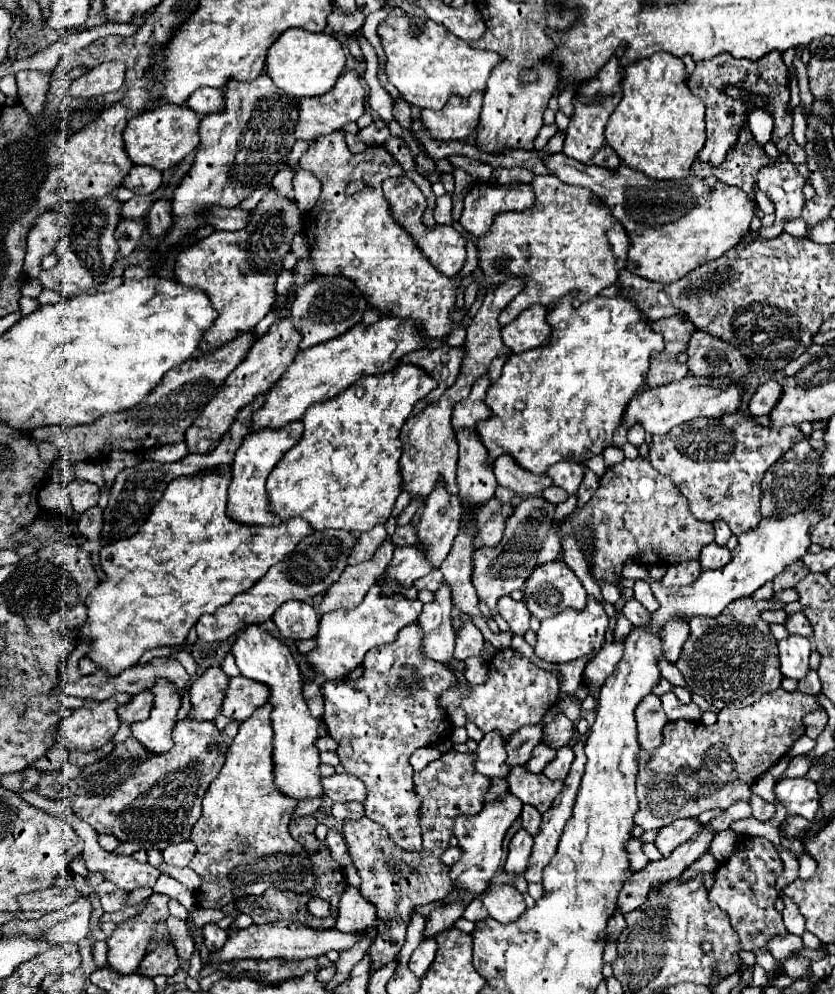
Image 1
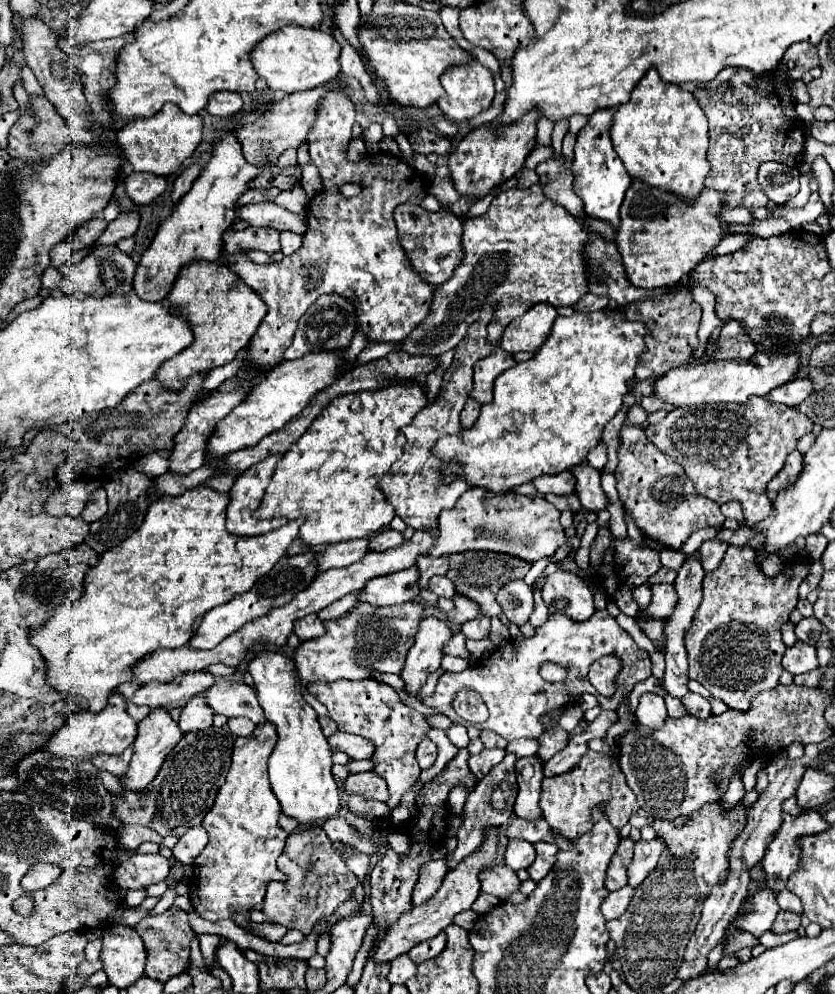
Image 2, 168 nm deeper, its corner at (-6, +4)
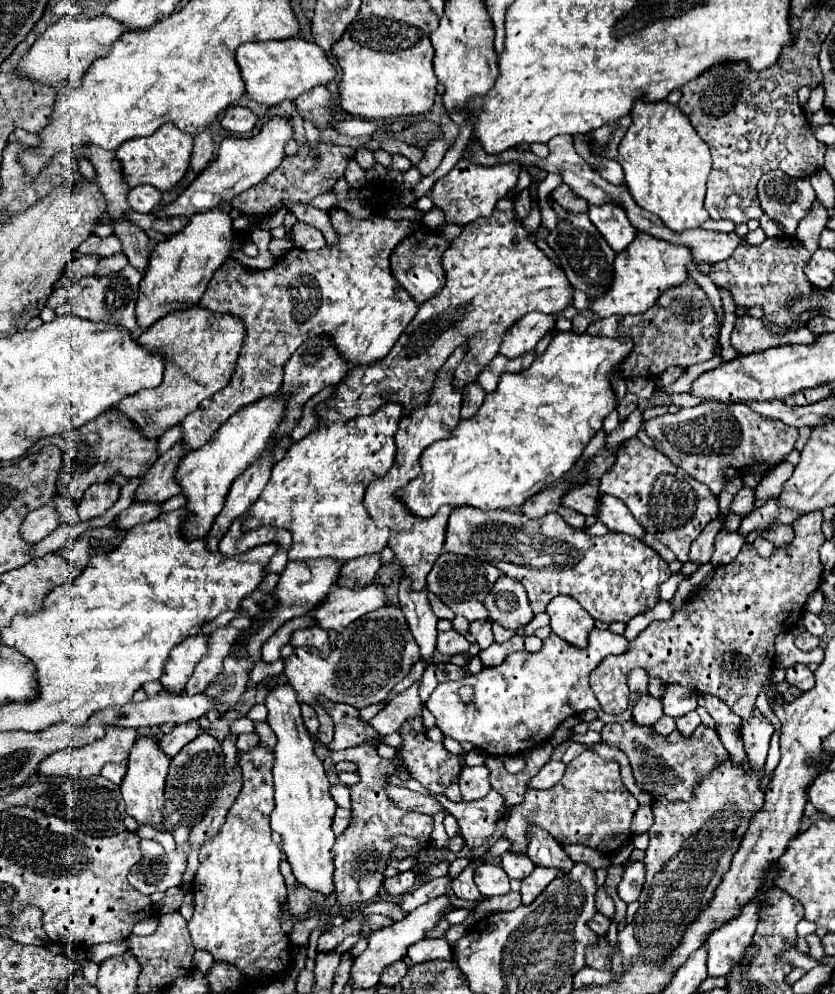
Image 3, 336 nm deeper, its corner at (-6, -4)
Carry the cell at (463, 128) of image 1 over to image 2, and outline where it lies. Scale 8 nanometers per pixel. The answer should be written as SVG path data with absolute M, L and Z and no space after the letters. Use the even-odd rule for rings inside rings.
M479 61L467 65L453 65L441 77L445 95L437 105L451 121L467 121L491 107L495 97L493 73Z

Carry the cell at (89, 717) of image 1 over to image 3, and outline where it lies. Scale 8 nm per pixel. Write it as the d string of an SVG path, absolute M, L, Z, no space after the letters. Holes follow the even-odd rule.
M109 725L105 729L105 735L101 739L93 741L91 745L77 747L77 749L55 751L51 757L47 757L39 765L39 773L63 775L63 777L89 777L89 775L97 775L103 765L107 765L107 763L121 763L123 759L127 759L129 757L129 749L131 749L131 745L135 741L137 741L137 731L135 729L123 729L123 727L117 727L117 725Z

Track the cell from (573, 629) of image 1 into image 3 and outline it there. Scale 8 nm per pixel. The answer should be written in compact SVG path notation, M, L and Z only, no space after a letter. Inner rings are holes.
M593 629L589 635L589 643L585 649L575 647L567 641L563 641L559 635L551 633L545 641L541 651L537 653L529 653L529 651L517 651L511 653L509 657L505 657L505 661L497 667L485 667L481 673L473 675L473 677L463 677L459 681L447 681L447 683L439 683L435 687L435 691L431 693L431 697L427 699L425 707L435 715L437 727L443 731L443 735L455 739L455 741L471 741L477 749L483 749L489 755L515 755L515 753L523 753L535 745L533 743L545 743L553 731L559 727L559 723L563 723L567 717L571 715L579 715L585 709L595 709L598 718L603 723L613 723L613 721L631 721L631 709L633 705L639 701L639 697L647 695L647 683L649 683L649 675L642 668L637 668L631 671L629 675L629 689L631 689L631 697L629 697L628 708L618 715L607 714L601 711L599 701L595 699L591 687L589 687L589 673L599 665L599 661L605 655L611 653L625 653L629 649L629 641L625 639L625 635L615 635L609 629L601 631L601 629ZM461 685L471 685L475 687L475 705L463 705L457 689Z

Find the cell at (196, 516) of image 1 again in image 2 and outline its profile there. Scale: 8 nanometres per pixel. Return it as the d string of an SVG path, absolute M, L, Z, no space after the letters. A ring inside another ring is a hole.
M195 487L179 497L161 497L147 509L143 525L117 547L107 549L95 567L87 571L81 599L67 601L41 627L29 631L29 641L35 645L47 665L47 683L57 691L81 695L89 711L99 711L107 705L115 687L131 679L133 665L159 649L177 649L191 639L193 621L217 605L231 601L235 595L249 591L259 577L269 573L273 565L287 553L287 547L299 533L299 521L257 537L237 537L225 529L227 493L217 493L209 487Z

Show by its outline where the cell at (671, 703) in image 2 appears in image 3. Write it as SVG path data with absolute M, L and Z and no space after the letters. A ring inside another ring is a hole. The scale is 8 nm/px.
M665 715L665 717L661 717L661 719L653 725L653 729L655 729L655 733L659 733L659 735L669 735L669 733L673 733L673 731L677 729L677 725L675 725L675 719L673 719L673 717Z

